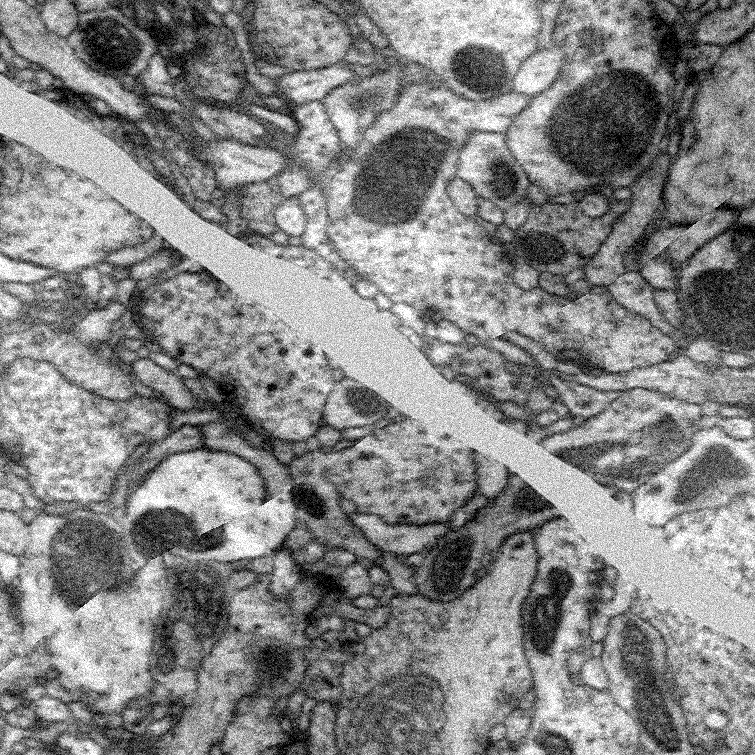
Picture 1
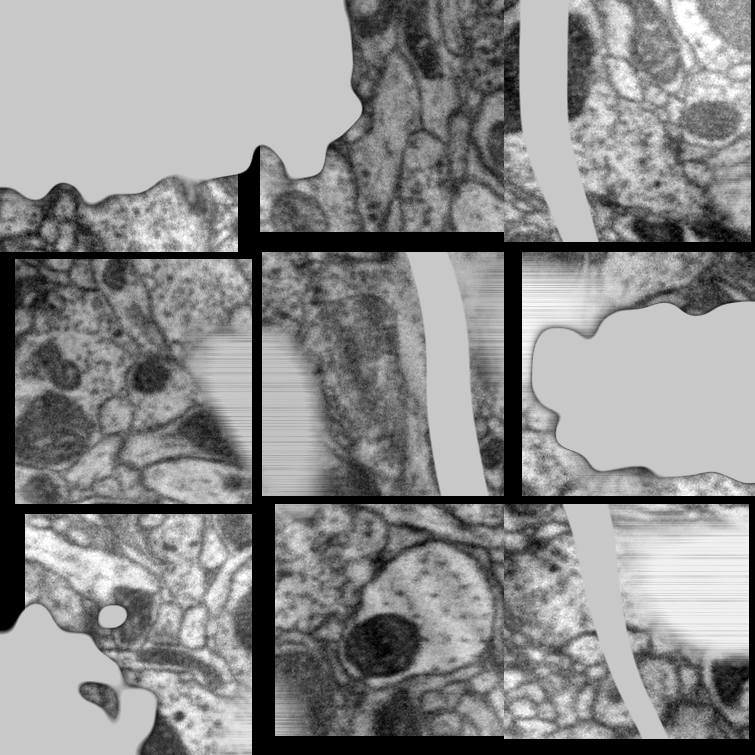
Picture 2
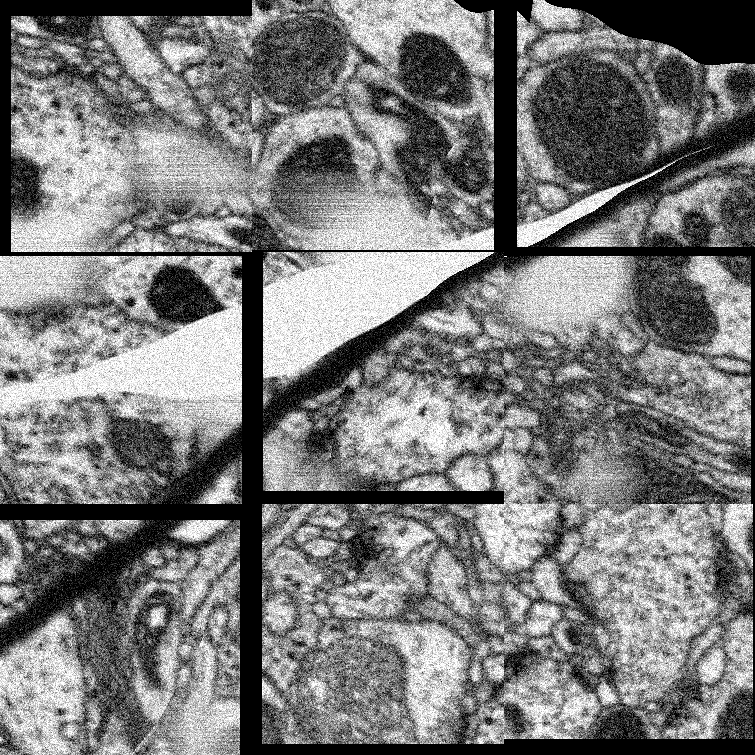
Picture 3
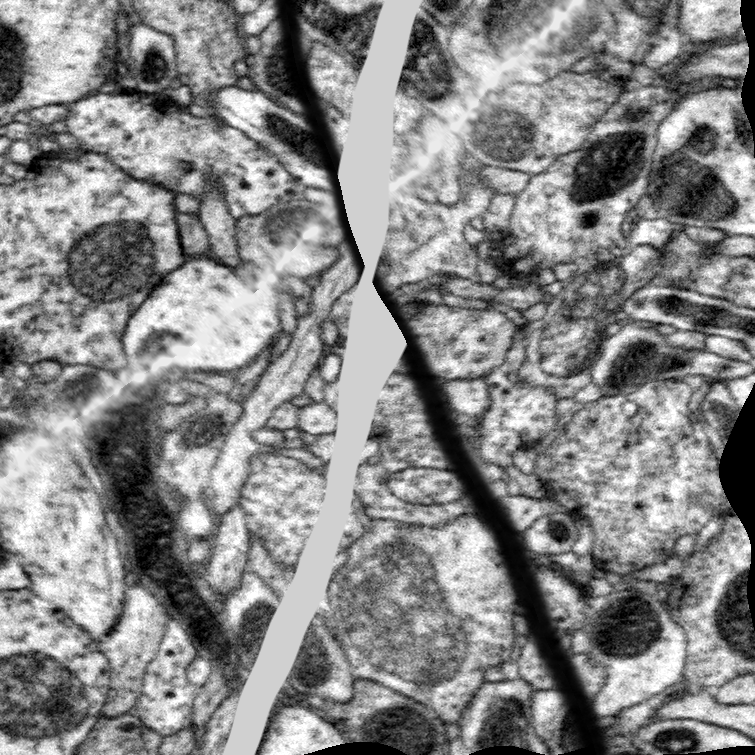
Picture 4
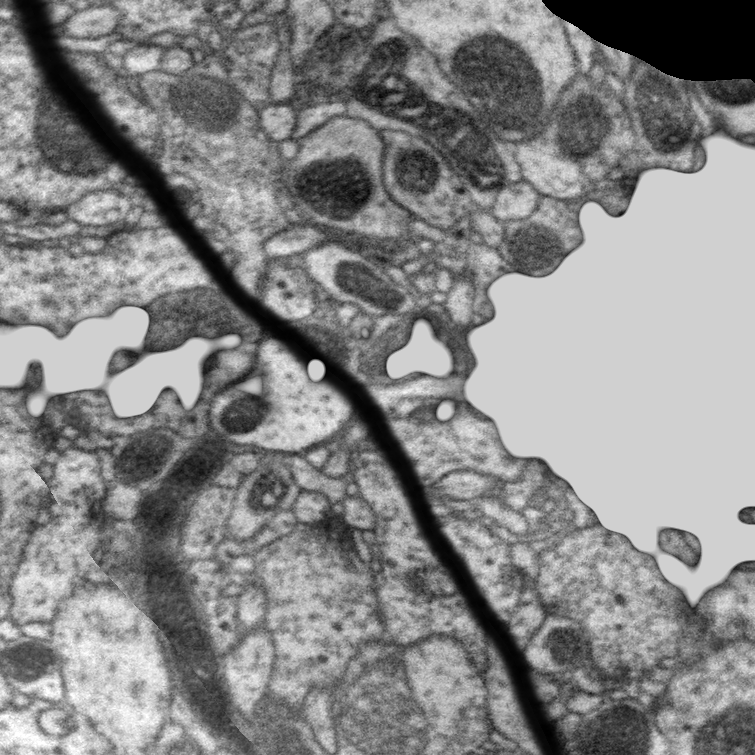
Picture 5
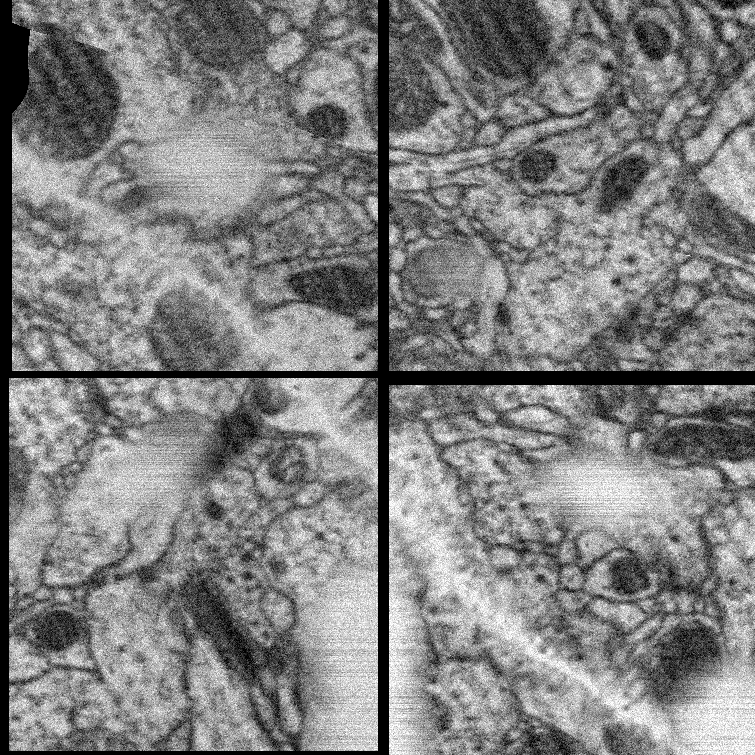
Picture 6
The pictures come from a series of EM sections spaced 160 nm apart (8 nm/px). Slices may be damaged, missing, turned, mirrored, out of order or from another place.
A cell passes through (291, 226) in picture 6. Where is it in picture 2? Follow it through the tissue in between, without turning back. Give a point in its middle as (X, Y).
(400, 537)

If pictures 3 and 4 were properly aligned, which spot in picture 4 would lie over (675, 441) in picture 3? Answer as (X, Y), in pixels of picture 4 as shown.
(678, 314)

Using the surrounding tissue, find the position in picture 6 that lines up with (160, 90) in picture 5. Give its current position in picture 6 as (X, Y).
(172, 16)

